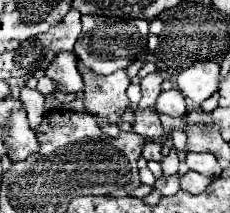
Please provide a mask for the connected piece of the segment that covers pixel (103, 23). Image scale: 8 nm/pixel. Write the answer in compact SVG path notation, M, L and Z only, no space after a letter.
M81 16L83 30L75 44L75 54L79 60L99 74L99 62L135 62L147 52L147 20L119 20L109 16Z

